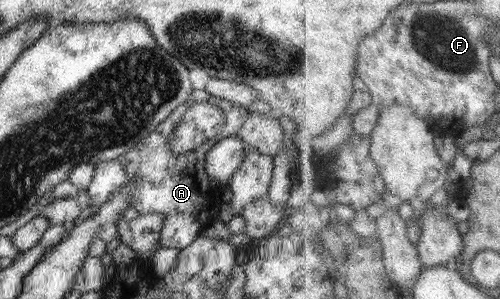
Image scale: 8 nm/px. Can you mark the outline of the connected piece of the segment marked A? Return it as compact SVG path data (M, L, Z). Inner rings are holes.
M194 89L184 104L176 107L167 117L169 124L176 124L182 120L188 107L196 102L208 102L220 107L224 113L225 123L222 130L214 137L205 140L192 150L174 154L166 144L164 132L153 132L144 137L134 148L121 154L118 158L108 162L98 163L95 166L93 179L89 187L84 190L90 197L92 205L99 208L110 200L118 189L128 183L133 184L130 204L139 215L164 215L164 226L158 238L160 248L178 248L182 251L198 239L198 236L207 229L217 218L218 210L222 206L221 192L224 186L214 182L204 170L205 156L219 140L227 136L234 136L238 129L249 117L250 110L232 102L216 98L204 90Z

